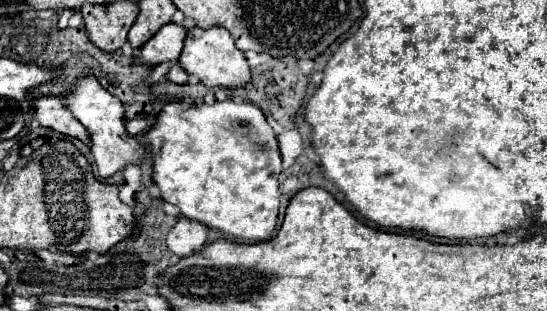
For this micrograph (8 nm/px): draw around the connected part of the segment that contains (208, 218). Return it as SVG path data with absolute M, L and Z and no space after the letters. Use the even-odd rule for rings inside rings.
M230 98L222 102L216 100L214 104L202 102L192 106L186 106L180 100L166 102L154 120L154 126L146 132L146 140L154 164L152 180L160 188L162 198L178 206L182 216L250 242L272 238L280 206L278 176L282 172L282 158L276 134L258 106L252 102L236 104Z

